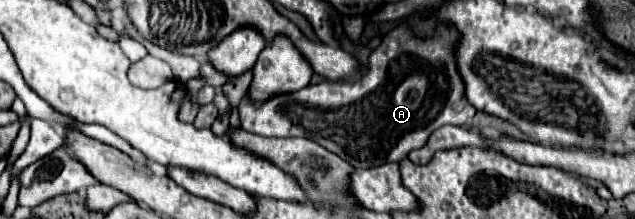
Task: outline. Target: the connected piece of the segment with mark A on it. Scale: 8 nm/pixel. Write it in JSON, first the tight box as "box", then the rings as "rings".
{"box":[239,26,475,168],"rings":[[[405,26],[391,30],[381,46],[371,52],[367,72],[353,84],[347,82],[319,82],[315,86],[307,86],[301,92],[281,94],[267,100],[261,106],[253,106],[249,96],[245,96],[239,104],[239,116],[243,130],[259,136],[271,138],[289,138],[303,136],[319,142],[329,152],[341,156],[353,168],[373,168],[385,162],[401,162],[407,158],[411,150],[421,148],[429,134],[441,126],[465,126],[473,116],[475,108],[465,100],[461,78],[457,76],[453,44],[459,34],[451,26],[441,26],[433,40],[417,40],[411,36]]]}

